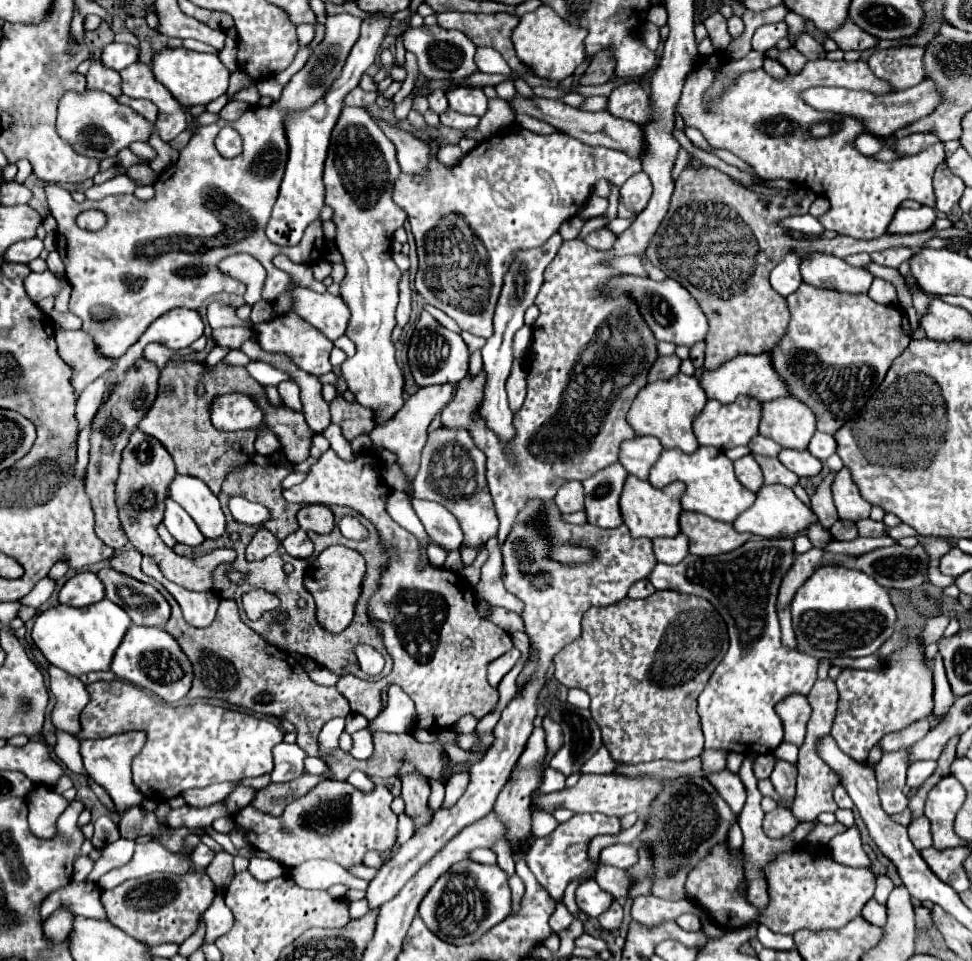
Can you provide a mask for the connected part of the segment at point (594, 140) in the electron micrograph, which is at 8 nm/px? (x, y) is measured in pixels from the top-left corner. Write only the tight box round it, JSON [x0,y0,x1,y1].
[509,94,643,159]

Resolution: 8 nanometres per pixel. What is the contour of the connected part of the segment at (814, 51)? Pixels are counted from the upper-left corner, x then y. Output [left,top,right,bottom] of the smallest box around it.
[793,32,825,60]

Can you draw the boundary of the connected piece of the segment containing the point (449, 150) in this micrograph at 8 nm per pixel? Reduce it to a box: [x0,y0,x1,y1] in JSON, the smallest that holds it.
[437,144,463,164]

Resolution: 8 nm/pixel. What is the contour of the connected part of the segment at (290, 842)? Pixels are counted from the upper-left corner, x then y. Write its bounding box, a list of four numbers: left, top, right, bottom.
[235,780,397,868]

